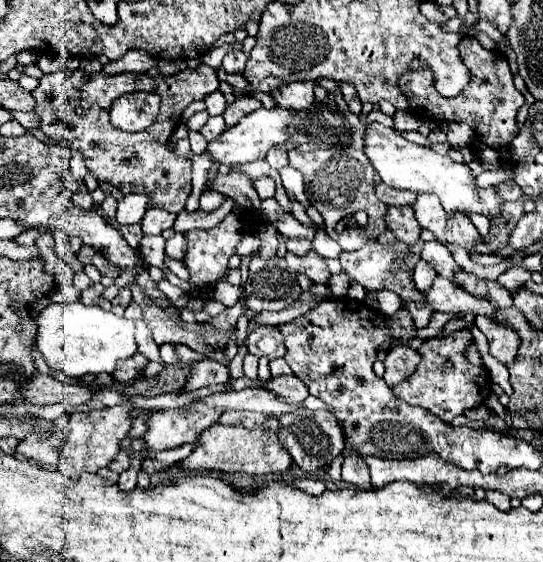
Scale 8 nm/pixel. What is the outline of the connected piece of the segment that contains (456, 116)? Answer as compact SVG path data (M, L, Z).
M465 36L459 44L463 64L471 72L469 86L455 98L441 98L433 88L433 73L429 68L419 68L417 72L407 72L401 76L401 92L409 98L411 110L421 118L435 118L441 122L465 122L477 134L475 150L483 152L485 148L507 148L513 136L517 134L517 110L523 106L525 98L513 84L513 74L509 64L501 54L485 50L477 38Z

